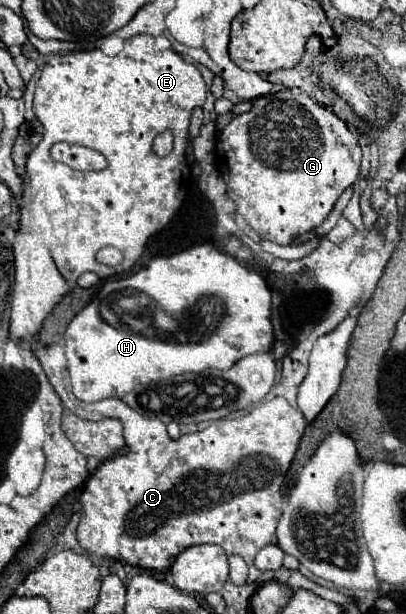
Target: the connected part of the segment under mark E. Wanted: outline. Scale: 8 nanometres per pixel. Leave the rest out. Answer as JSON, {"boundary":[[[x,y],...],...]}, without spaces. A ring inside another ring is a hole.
{"boundary":[[[133,35],[129,39],[125,39],[125,47],[119,55],[115,57],[107,57],[101,49],[91,49],[91,51],[75,51],[75,53],[67,53],[67,55],[51,55],[47,57],[47,63],[43,65],[43,71],[41,71],[41,77],[37,81],[37,87],[35,87],[35,94],[33,99],[33,113],[36,119],[39,119],[45,133],[43,133],[43,139],[41,143],[27,155],[27,179],[29,179],[29,185],[27,191],[29,193],[29,201],[27,201],[27,209],[31,213],[31,223],[33,227],[41,233],[41,237],[45,239],[47,243],[47,249],[51,251],[53,255],[53,261],[57,263],[57,269],[61,271],[61,275],[67,279],[67,281],[77,281],[77,277],[85,271],[93,271],[97,273],[101,279],[109,277],[109,275],[117,275],[117,273],[125,273],[125,271],[131,271],[131,267],[137,263],[139,255],[145,250],[145,245],[149,241],[151,235],[164,229],[169,221],[173,220],[173,215],[177,213],[177,209],[181,207],[183,203],[183,195],[185,195],[185,183],[187,183],[187,175],[185,175],[185,169],[189,165],[189,159],[187,159],[187,147],[189,147],[189,119],[191,119],[191,113],[195,107],[203,107],[205,103],[205,95],[207,95],[207,85],[205,85],[205,79],[201,77],[199,69],[193,65],[193,63],[187,63],[179,53],[175,53],[173,49],[165,49],[165,51],[157,51],[155,47],[155,39],[151,35]],[[161,131],[173,131],[175,135],[175,149],[165,155],[165,157],[159,157],[153,153],[151,145],[153,145],[153,139],[161,133]],[[57,141],[65,141],[65,143],[75,143],[75,145],[83,145],[83,147],[89,147],[103,153],[109,161],[109,165],[101,171],[75,171],[67,165],[61,165],[61,163],[55,163],[49,155],[49,149],[53,147],[53,143]],[[105,245],[111,245],[111,247],[117,247],[123,251],[125,259],[121,265],[117,267],[107,267],[107,265],[101,265],[95,261],[95,253],[105,247]]]}

